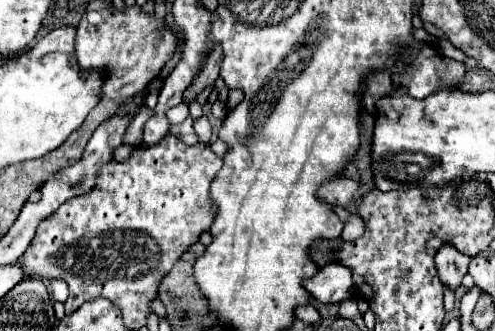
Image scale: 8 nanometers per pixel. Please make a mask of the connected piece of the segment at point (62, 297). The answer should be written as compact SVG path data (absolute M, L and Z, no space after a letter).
M52 279L50 283L52 283L52 285L50 285L52 297L54 297L56 301L64 303L64 301L66 301L66 297L68 297L68 285L66 285L66 281L60 281L60 279Z

